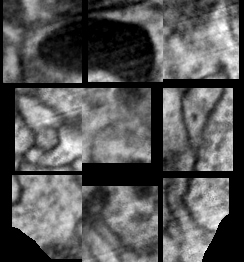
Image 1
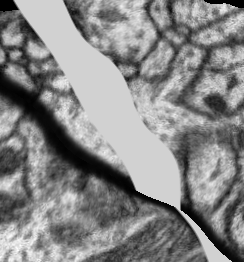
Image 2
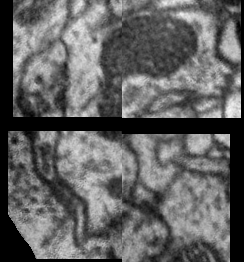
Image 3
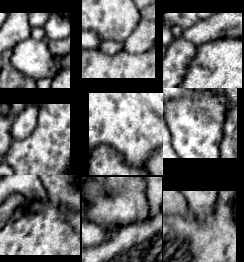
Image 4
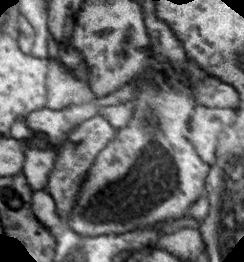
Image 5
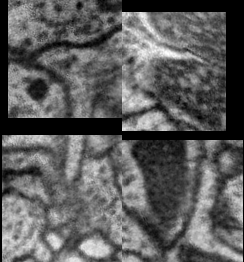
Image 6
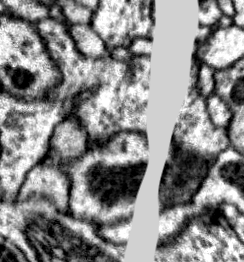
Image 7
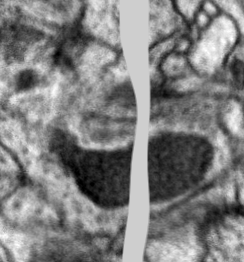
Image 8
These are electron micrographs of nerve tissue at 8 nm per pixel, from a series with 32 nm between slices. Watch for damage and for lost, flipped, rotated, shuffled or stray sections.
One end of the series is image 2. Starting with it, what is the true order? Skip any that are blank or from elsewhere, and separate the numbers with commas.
2, 4, 7, 6, 5, 1, 8, 3

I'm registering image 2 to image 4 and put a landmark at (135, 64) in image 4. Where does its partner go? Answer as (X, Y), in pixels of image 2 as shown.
(141, 89)

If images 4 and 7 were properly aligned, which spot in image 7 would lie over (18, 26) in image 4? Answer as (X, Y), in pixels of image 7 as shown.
(243, 15)

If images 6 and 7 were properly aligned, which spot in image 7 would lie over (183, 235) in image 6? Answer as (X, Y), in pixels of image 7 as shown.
(212, 174)

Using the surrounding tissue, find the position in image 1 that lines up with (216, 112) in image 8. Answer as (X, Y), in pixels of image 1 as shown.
(20, 77)

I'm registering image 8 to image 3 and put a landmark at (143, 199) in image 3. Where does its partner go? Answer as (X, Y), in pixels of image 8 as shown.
(74, 47)

